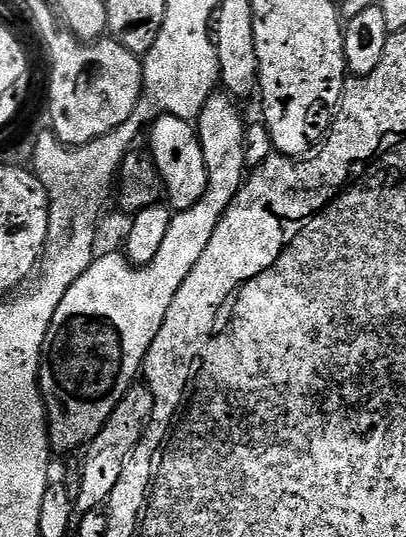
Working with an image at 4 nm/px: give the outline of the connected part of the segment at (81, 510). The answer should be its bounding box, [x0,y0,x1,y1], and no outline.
[73,385,152,515]

